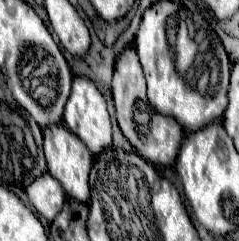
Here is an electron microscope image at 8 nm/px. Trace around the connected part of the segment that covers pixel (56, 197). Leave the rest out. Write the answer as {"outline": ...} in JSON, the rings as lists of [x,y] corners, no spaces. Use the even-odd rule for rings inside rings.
{"outline":[[[47,172],[41,178],[37,178],[33,184],[27,186],[27,196],[29,196],[31,206],[49,222],[59,214],[65,202],[63,188]]]}

